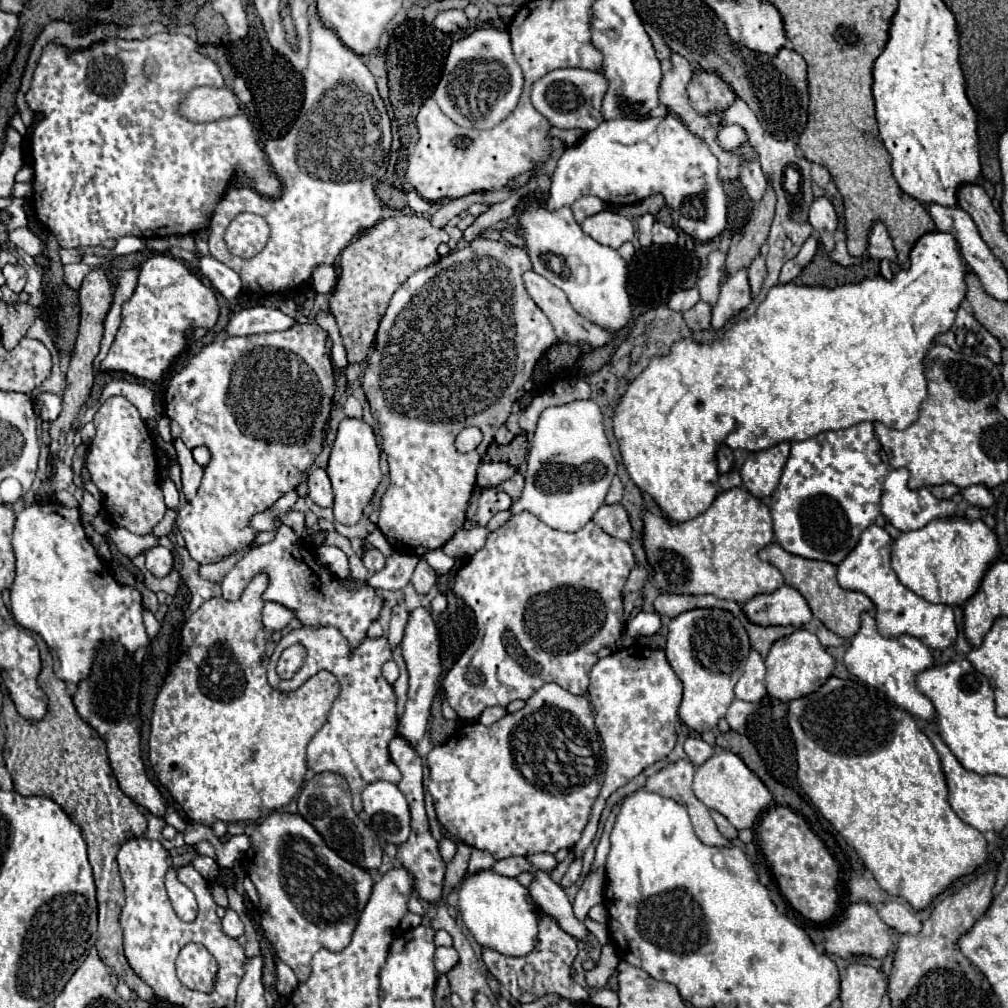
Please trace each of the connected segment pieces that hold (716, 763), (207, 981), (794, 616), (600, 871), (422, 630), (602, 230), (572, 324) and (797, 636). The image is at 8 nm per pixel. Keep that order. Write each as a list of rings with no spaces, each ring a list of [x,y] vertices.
[[[732,751],[714,753],[706,763],[696,767],[694,793],[708,809],[722,813],[738,831],[752,827],[762,809],[768,807],[768,803],[772,801],[772,795],[766,785]]]
[[[188,943],[182,947],[176,961],[178,979],[192,989],[212,991],[214,975],[216,975],[216,959],[212,953],[200,943]]]
[[[782,585],[774,593],[756,595],[742,605],[746,617],[760,625],[802,627],[812,619],[812,611],[798,589]]]
[[[620,801],[612,807],[606,823],[604,823],[604,831],[602,831],[602,837],[598,841],[598,847],[596,847],[596,855],[594,855],[594,863],[592,863],[592,871],[590,875],[584,879],[582,887],[578,889],[578,895],[574,899],[574,911],[576,911],[576,917],[578,919],[586,919],[588,915],[588,909],[594,907],[596,903],[600,903],[604,899],[604,865],[606,865],[606,857],[608,857],[608,851],[610,851],[610,831],[612,831],[612,825],[616,821],[616,815],[620,811]]]
[[[424,607],[414,609],[408,617],[408,625],[404,631],[404,643],[402,643],[402,655],[408,665],[408,675],[410,675],[410,691],[408,691],[408,701],[406,709],[398,721],[398,735],[404,737],[412,747],[420,743],[420,739],[426,733],[428,717],[430,717],[430,705],[436,695],[436,683],[442,673],[442,663],[440,663],[440,641],[438,641],[438,631],[436,625],[430,617],[430,613]]]
[[[600,211],[592,217],[588,217],[582,223],[582,231],[588,233],[598,243],[608,245],[612,249],[618,249],[622,243],[632,241],[632,237],[634,237],[634,227],[632,227],[630,219],[626,219],[614,211]]]
[[[528,271],[524,275],[524,283],[526,283],[526,291],[530,293],[530,297],[536,301],[536,305],[548,315],[550,323],[554,325],[554,331],[558,335],[558,341],[562,343],[570,343],[570,345],[590,345],[592,349],[598,349],[598,347],[604,347],[608,341],[610,341],[610,333],[590,321],[586,321],[582,315],[578,315],[572,305],[568,303],[568,297],[564,295],[562,289],[558,289],[556,285],[552,285],[548,279],[544,279],[542,275],[534,273],[534,271]]]
[[[798,629],[792,635],[778,639],[766,657],[768,695],[782,703],[810,695],[828,681],[832,671],[834,671],[834,659],[830,653],[824,651],[824,645],[818,641],[818,637],[806,629]]]

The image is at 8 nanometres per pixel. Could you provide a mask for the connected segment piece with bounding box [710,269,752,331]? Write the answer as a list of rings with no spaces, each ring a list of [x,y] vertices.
[[[740,269],[736,275],[726,277],[726,281],[720,287],[720,297],[718,303],[712,309],[712,331],[718,331],[724,327],[724,323],[744,311],[750,305],[750,285],[748,285],[748,275],[746,269]]]

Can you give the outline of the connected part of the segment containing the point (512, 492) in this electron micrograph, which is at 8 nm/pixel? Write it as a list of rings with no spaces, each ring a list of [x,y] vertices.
[[[516,473],[512,479],[506,479],[504,483],[498,485],[502,491],[506,491],[514,501],[522,495],[522,489],[524,489],[524,477],[522,473]]]

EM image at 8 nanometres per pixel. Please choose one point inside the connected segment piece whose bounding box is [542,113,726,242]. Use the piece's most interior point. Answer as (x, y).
(620, 161)

